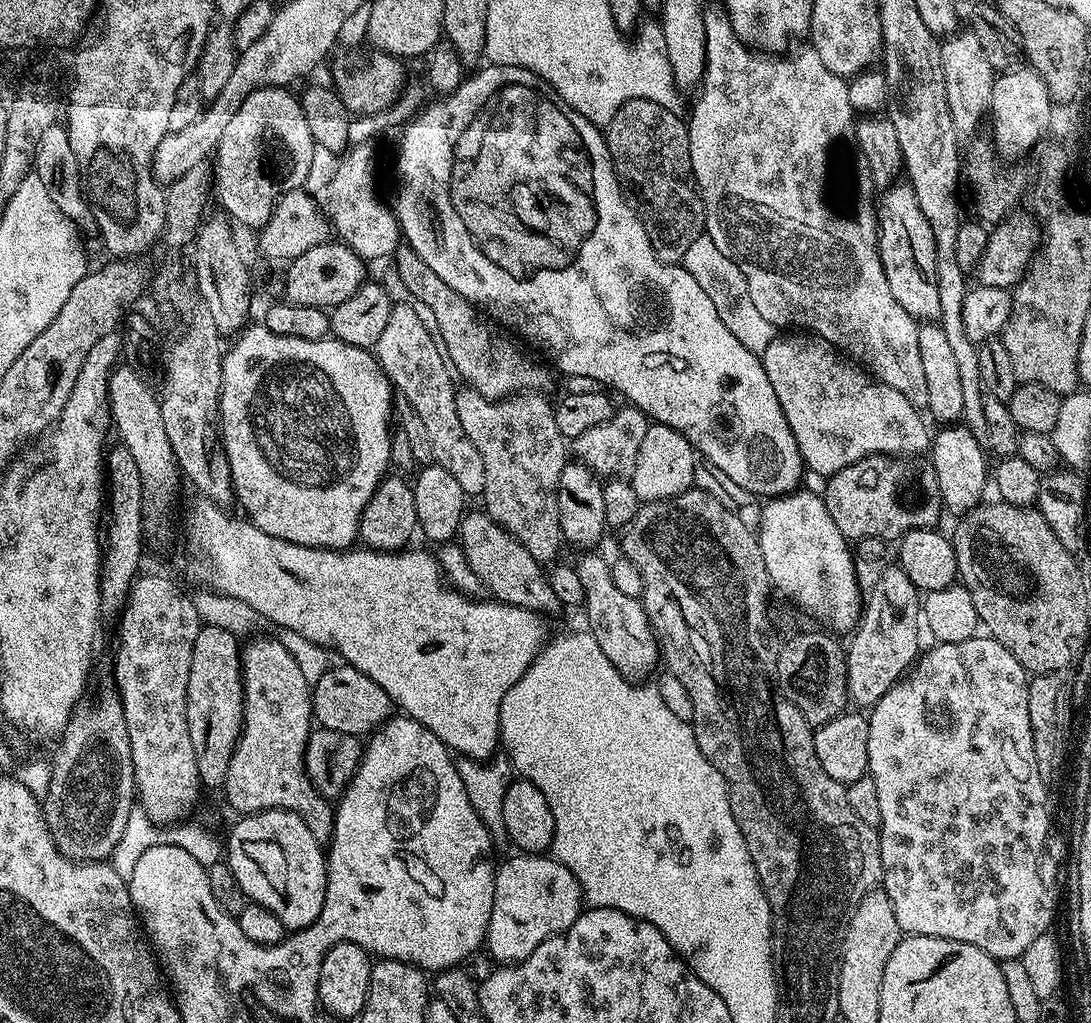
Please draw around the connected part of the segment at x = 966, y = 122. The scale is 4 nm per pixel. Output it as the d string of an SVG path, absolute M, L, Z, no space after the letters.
M957 30L940 46L942 82L946 82L946 106L950 112L957 137L971 137L980 119L989 115L992 107L992 82L994 69L986 62L978 38L970 30Z

